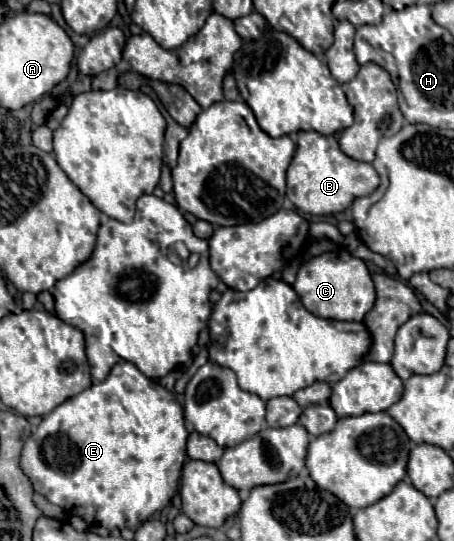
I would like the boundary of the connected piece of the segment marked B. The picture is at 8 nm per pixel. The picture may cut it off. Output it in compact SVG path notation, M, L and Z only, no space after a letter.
M299 131L297 133L297 151L293 155L293 161L287 169L287 197L289 201L301 211L301 213L311 213L311 215L331 215L345 211L351 207L353 199L363 197L373 193L379 187L379 175L369 163L359 163L351 157L347 157L337 143L335 135L321 135L317 131Z

